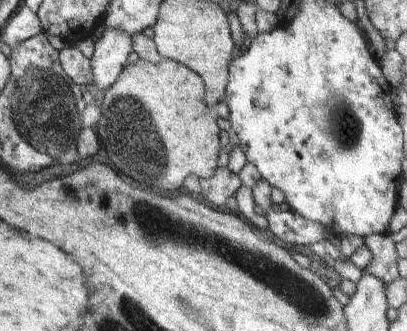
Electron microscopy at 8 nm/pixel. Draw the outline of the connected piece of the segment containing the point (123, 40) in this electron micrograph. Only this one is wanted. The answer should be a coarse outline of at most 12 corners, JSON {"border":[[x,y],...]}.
{"border":[[105,29],[89,59],[92,83],[106,91],[132,53],[132,37]]}

